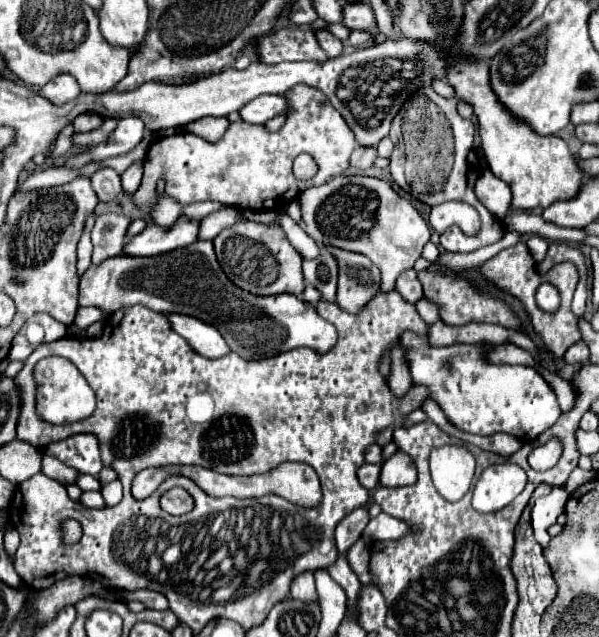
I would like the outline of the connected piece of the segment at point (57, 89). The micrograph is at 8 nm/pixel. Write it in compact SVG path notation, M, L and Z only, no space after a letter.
M58 74L40 90L40 94L48 98L52 104L60 106L60 104L68 104L76 100L80 94L80 88L78 88L78 82L70 74Z

